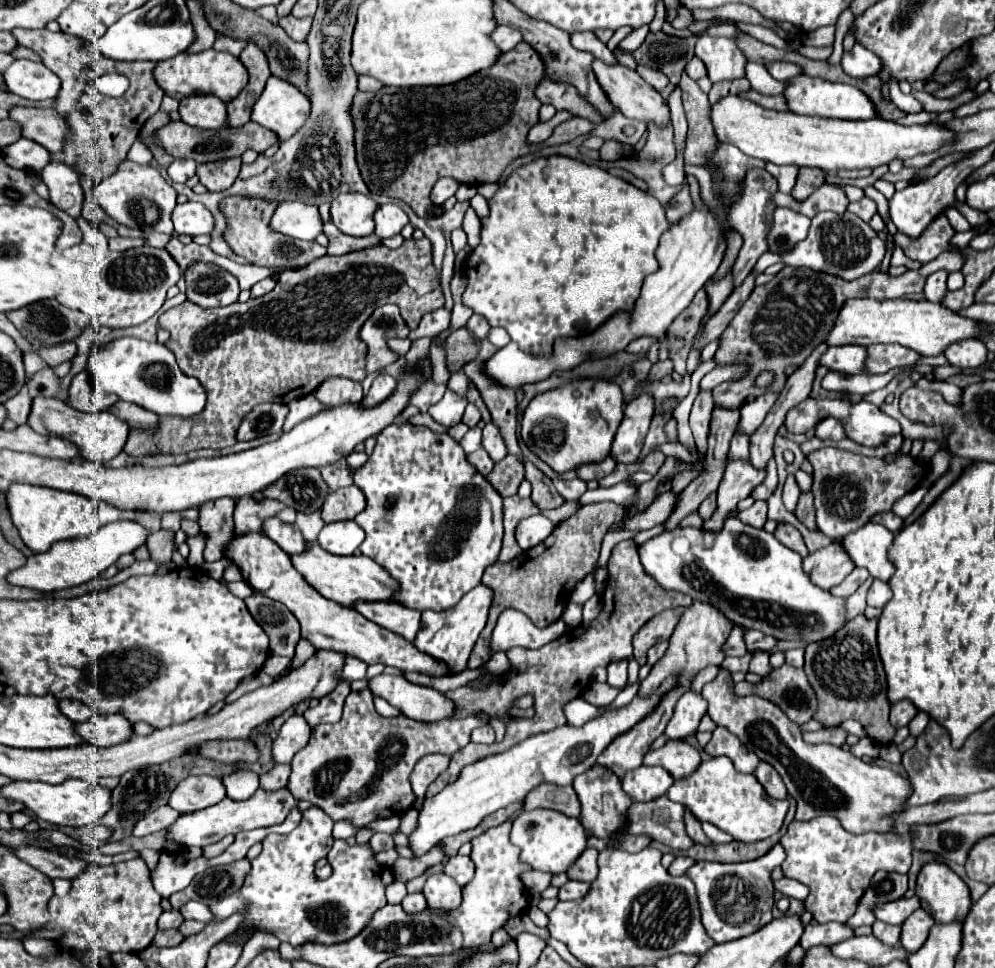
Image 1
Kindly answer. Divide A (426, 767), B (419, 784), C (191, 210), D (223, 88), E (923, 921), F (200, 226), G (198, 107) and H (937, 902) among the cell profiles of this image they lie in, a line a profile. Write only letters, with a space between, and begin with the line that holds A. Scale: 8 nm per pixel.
A B
C F
D
E
G
H

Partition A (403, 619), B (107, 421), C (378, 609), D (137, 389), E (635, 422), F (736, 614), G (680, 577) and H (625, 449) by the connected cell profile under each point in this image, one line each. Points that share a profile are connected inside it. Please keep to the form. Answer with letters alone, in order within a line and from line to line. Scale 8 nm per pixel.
A C
B
D
E H
F G

